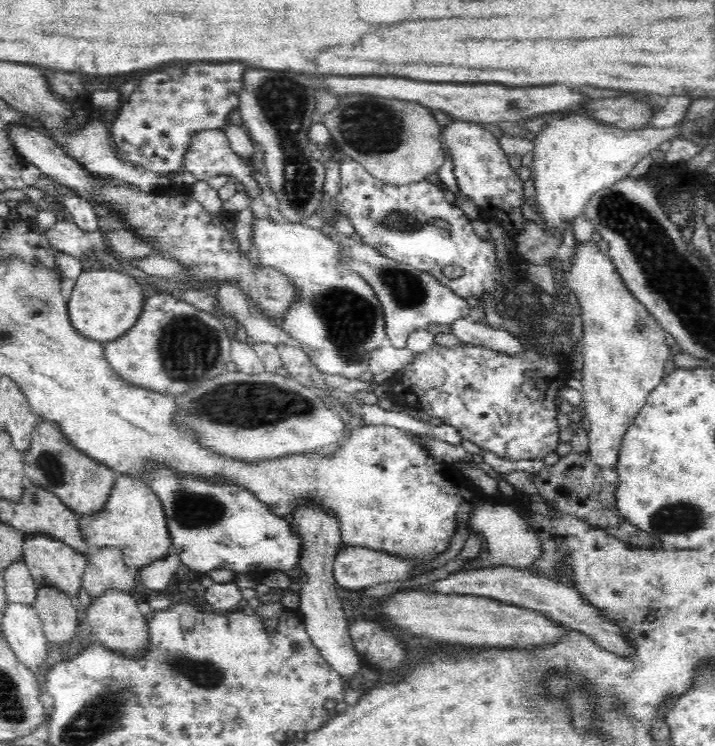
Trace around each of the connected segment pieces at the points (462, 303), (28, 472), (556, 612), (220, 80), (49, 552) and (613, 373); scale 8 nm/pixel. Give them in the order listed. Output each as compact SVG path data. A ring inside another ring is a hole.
M319 219L317 221L316 225L322 228L322 231L326 231L332 239L344 245L344 265L356 269L358 273L362 273L368 279L368 283L382 304L387 337L390 338L393 347L404 348L406 338L412 330L427 329L432 324L452 324L458 319L468 318L471 306L467 298L452 292L433 275L379 256L375 250L361 244L358 239L341 238L335 234L335 229L330 224L321 225Z
M40 421L34 430L28 452L22 456L23 473L27 483L33 483L37 488L47 490L77 516L96 516L106 510L108 498L112 494L118 475L81 456L66 443L66 439L62 437L55 424Z
M480 570L480 574L456 574L456 578L446 578L440 584L430 586L432 590L444 590L446 593L472 594L472 596L484 596L494 598L504 604L512 604L518 608L536 610L542 616L548 616L548 620L556 618L558 622L564 622L566 626L578 630L588 630L588 634L596 634L604 646L612 646L612 650L620 650L620 634L612 630L612 626L600 626L600 618L592 614L592 610L584 610L580 606L580 600L572 590L560 590L560 586L552 586L552 582L540 582L540 578L528 578L528 574L520 574L520 570Z
M224 62L224 64L190 64L190 66L172 66L164 72L154 72L142 76L136 89L128 100L119 108L112 127L110 142L118 160L127 162L129 166L152 173L157 178L170 178L183 171L184 158L192 149L194 140L204 132L223 131L228 125L228 118L238 112L240 98L244 90L244 74L246 66L240 62Z
M28 536L25 538L23 560L37 591L42 588L57 590L60 594L64 594L67 600L77 603L78 594L83 589L83 574L88 566L86 556L73 552L72 549L57 540L45 536Z
M586 242L575 251L572 267L566 273L566 288L571 290L582 307L584 339L582 356L584 367L581 394L583 396L585 423L590 425L587 433L589 439L589 457L593 465L600 470L616 472L618 468L619 450L628 428L632 426L639 410L646 406L650 393L665 376L665 362L672 357L670 347L666 345L665 331L658 322L642 307L640 303L625 289L617 277L609 258L598 251L596 244Z

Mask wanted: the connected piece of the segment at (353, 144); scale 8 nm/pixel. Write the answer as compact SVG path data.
M366 93L344 94L334 112L325 115L325 125L344 153L356 159L368 172L394 186L423 181L444 166L442 128L428 107L399 99Z

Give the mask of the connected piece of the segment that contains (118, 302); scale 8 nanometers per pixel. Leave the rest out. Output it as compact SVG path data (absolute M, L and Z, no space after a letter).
M107 268L83 271L76 278L73 288L67 291L67 297L66 309L72 329L86 339L103 344L116 341L126 334L136 324L144 304L140 285L133 277Z

